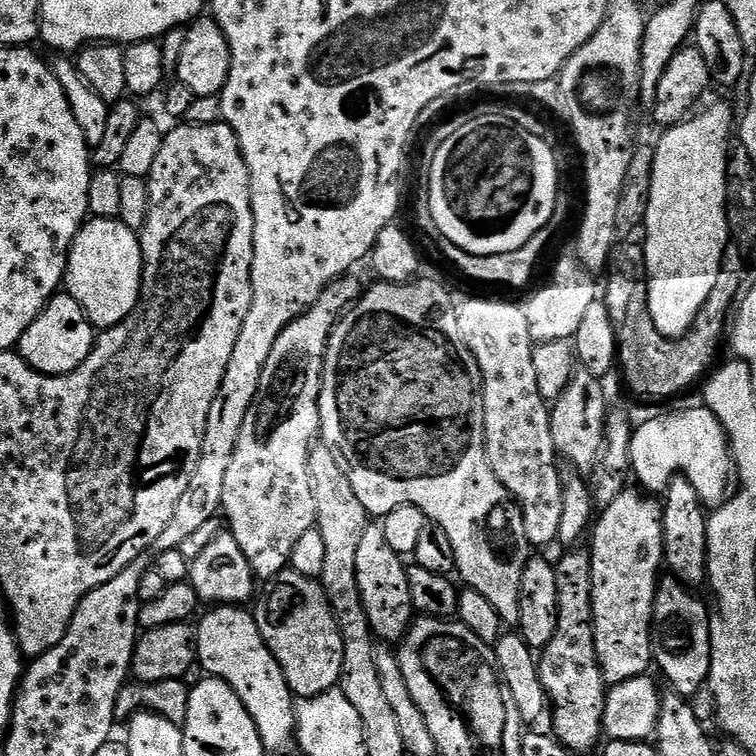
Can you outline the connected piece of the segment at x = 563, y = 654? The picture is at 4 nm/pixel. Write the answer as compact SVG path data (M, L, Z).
M577 546L555 561L558 578L558 626L554 638L542 649L538 660L540 681L548 693L552 728L557 740L569 753L592 752L601 747L604 733L604 711L609 685L596 657L592 625L592 553Z

